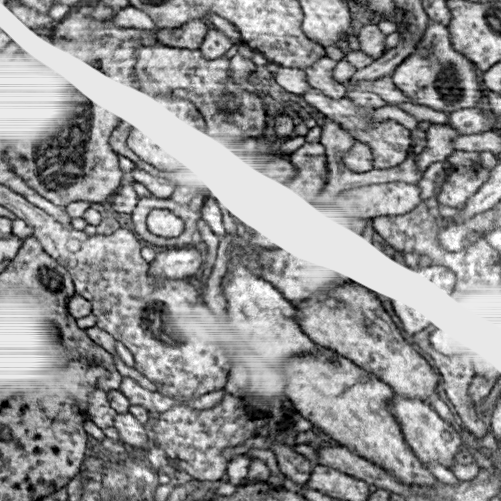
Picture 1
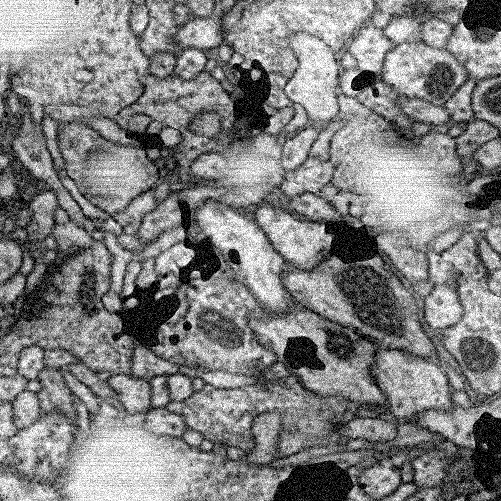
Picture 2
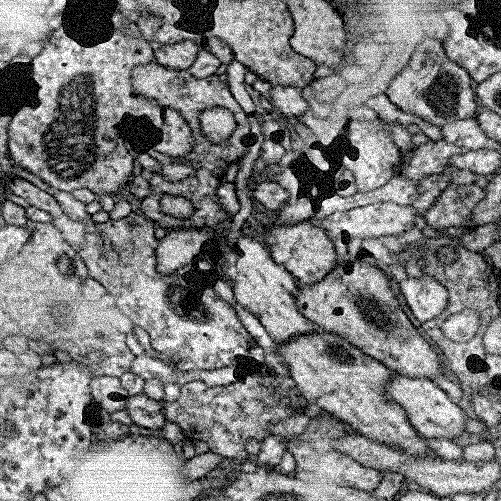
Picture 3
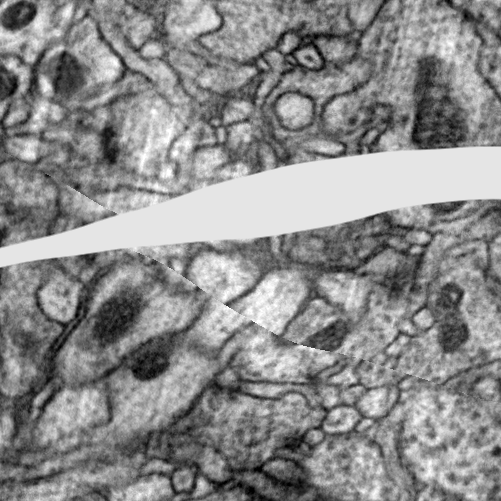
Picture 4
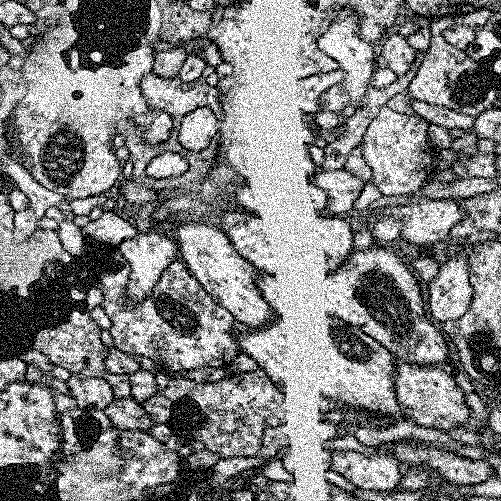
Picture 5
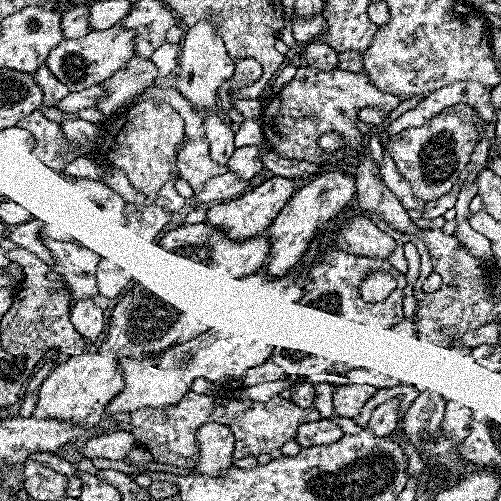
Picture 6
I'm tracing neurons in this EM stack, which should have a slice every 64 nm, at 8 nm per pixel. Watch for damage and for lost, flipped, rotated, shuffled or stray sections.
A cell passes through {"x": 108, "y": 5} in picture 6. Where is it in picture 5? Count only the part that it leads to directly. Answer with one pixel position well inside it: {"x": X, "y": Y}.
{"x": 421, "y": 41}

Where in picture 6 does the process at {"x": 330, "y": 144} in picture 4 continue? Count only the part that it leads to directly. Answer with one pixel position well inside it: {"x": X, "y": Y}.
{"x": 330, "y": 142}

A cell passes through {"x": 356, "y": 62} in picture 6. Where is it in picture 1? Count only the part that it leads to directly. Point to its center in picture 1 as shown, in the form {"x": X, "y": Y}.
{"x": 191, "y": 36}

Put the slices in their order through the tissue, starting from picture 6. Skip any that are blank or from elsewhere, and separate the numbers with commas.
6, 2, 5, 4, 3, 1

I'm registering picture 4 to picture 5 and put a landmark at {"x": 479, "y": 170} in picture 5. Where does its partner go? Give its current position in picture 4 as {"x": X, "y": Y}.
{"x": 59, "y": 157}

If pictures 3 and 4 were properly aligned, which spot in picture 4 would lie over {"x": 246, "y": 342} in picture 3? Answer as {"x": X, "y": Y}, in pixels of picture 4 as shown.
{"x": 242, "y": 359}

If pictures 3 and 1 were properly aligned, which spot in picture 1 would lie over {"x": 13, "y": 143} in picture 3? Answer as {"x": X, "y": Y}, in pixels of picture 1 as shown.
{"x": 5, "y": 155}

